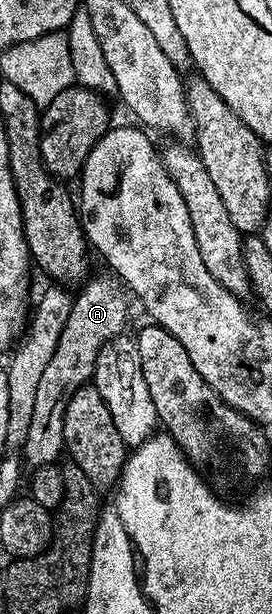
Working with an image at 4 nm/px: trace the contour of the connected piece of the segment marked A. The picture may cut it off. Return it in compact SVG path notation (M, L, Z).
M110 274L107 275L99 275L96 279L88 278L78 288L79 295L77 291L72 298L69 321L65 321L65 329L61 329L57 349L53 349L53 358L41 373L41 382L37 385L37 398L33 404L33 421L29 421L27 436L21 448L22 458L28 468L54 464L55 458L64 454L65 405L69 405L69 397L73 397L78 387L86 387L92 382L101 345L105 345L105 341L113 337L124 334L128 296L122 282Z

